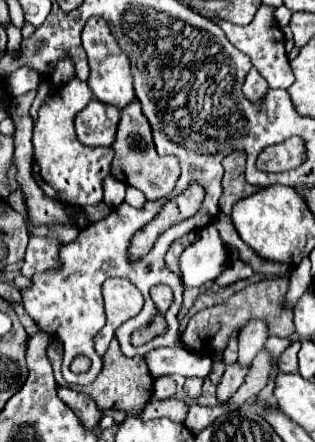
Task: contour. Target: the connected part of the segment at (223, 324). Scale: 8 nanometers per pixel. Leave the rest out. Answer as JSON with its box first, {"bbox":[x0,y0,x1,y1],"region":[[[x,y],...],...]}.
{"bbox":[182,277,295,356],"region":[[[289,277],[264,278],[260,282],[248,284],[244,290],[236,292],[234,296],[230,296],[224,304],[220,306],[212,306],[206,310],[200,310],[196,316],[190,318],[186,330],[182,332],[182,342],[186,348],[190,348],[196,354],[206,354],[212,356],[218,350],[224,350],[228,344],[228,338],[234,330],[244,328],[244,324],[248,322],[246,318],[258,314],[260,318],[266,318],[268,326],[270,326],[270,334],[272,336],[280,336],[280,338],[290,338],[295,332],[293,322],[293,309],[284,310],[282,302],[284,302],[284,294],[289,287]]]}

